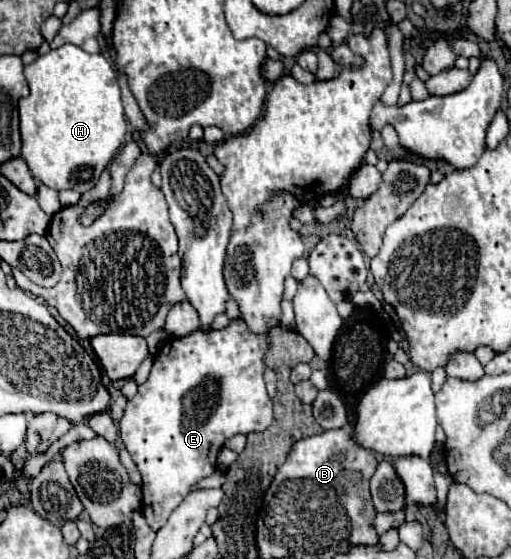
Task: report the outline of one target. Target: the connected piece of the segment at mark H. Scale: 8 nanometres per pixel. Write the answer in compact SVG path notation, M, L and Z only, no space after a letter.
M65 44L49 50L35 62L25 66L25 78L31 94L19 100L19 130L21 130L21 158L27 162L33 178L53 190L91 190L101 172L113 160L117 148L125 142L127 122L121 106L117 74L103 54L89 54L79 46Z

